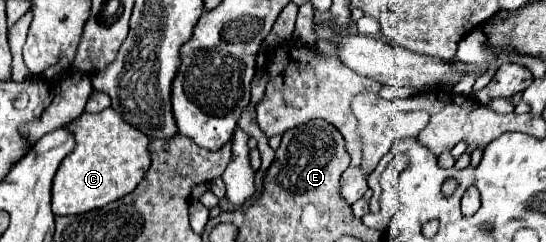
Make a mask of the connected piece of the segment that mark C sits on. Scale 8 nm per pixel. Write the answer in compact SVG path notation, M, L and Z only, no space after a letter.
M106 108L100 114L84 112L70 122L68 128L74 132L78 146L62 160L54 178L52 210L56 216L84 214L102 208L130 194L144 178L150 162L150 138L130 126L112 108Z

